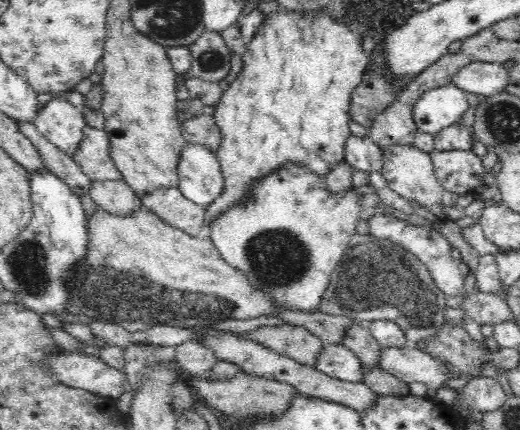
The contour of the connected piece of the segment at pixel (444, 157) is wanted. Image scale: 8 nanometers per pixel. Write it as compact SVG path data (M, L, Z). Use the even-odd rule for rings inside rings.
M472 150L460 152L432 152L432 162L436 170L436 178L446 192L456 192L458 196L474 194L476 188L484 186L486 168L480 156Z

